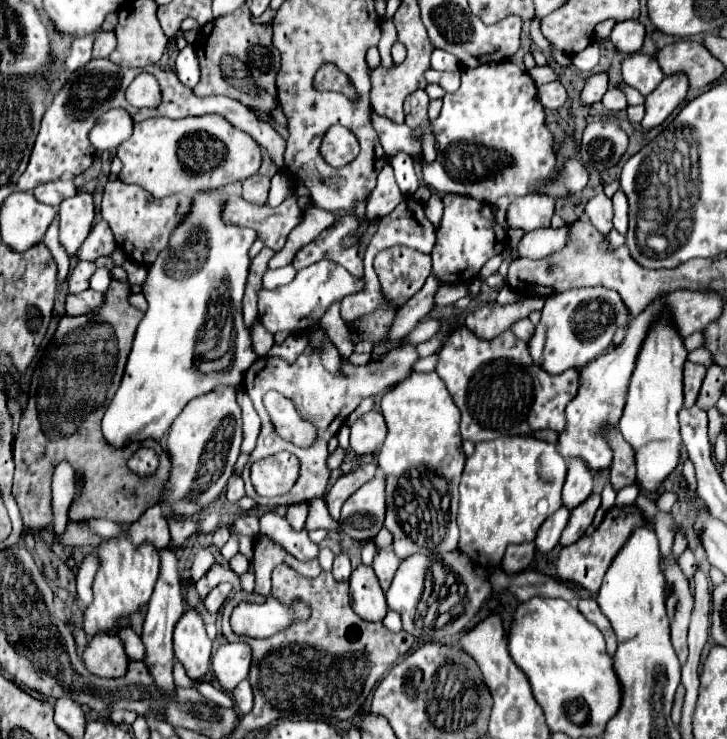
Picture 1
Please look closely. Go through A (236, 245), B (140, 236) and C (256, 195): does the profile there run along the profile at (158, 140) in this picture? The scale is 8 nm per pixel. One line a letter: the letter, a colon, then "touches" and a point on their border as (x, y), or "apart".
A: touches (207, 189)
B: touches (150, 192)
C: touches (249, 177)

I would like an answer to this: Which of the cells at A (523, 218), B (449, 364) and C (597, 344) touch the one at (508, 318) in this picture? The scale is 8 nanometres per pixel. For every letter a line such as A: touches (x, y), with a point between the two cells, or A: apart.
A: apart
B: touches (483, 337)
C: touches (544, 304)

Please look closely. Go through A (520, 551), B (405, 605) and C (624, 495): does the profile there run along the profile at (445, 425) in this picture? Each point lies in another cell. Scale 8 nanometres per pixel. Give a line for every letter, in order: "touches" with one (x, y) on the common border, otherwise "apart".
A: apart
B: touches (415, 553)
C: apart

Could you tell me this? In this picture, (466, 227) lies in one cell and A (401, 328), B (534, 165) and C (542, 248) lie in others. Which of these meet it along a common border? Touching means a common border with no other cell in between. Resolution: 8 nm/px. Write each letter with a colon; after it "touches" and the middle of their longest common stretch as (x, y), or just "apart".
A: touches (437, 277)
B: touches (453, 194)
C: apart

